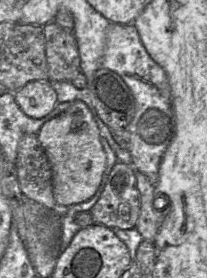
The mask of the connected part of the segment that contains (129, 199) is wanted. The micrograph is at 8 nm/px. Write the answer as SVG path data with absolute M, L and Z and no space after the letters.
M117 162L100 198L89 212L95 224L126 230L136 228L140 193L134 169Z

